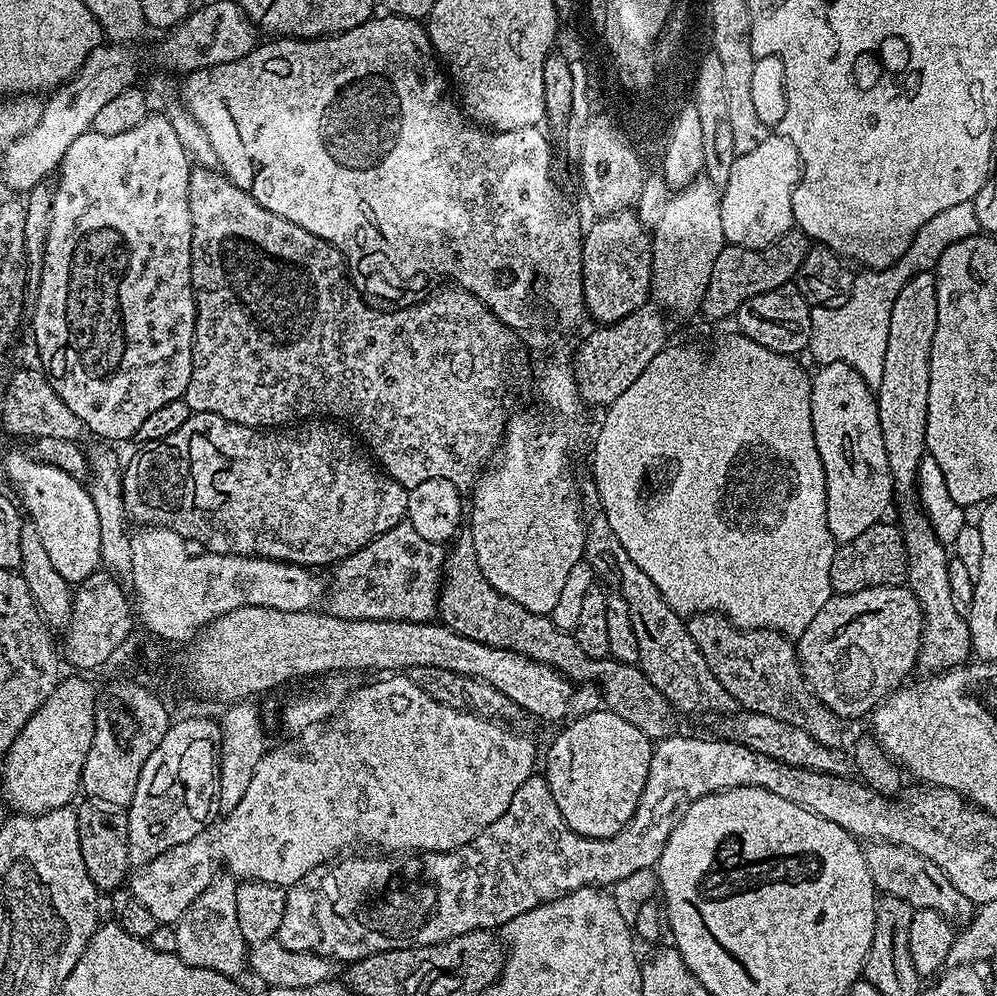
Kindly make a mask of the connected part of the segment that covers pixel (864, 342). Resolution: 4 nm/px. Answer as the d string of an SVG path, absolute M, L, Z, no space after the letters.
M971 200L958 202L958 206L949 206L942 214L934 214L918 234L914 234L914 242L890 266L875 270L857 271L852 278L852 293L842 306L837 308L811 309L812 329L808 339L807 351L812 352L817 365L830 362L849 364L858 370L868 387L879 389L882 382L882 370L886 363L886 338L890 338L890 310L894 310L894 298L910 278L919 272L932 272L942 258L946 246L954 246L954 242L962 242L966 238L977 235L981 231L976 213L976 205Z

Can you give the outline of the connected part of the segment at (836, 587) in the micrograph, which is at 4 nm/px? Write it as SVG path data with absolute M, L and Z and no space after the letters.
M881 522L862 530L858 538L840 544L830 562L833 593L845 596L874 586L900 586L908 579L908 555L904 549L903 531L895 523Z

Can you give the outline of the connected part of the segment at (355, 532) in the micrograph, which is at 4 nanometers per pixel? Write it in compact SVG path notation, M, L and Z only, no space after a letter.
M193 412L186 423L178 426L178 430L174 430L174 434L170 434L159 442L140 450L140 453L129 464L127 461L124 468L124 486L122 489L124 493L124 510L133 521L135 521L134 519L137 520L137 525L169 528L177 532L183 540L193 539L202 542L207 551L217 552L223 556L261 556L263 560L281 560L283 564L298 564L301 566L328 564L327 566L332 566L346 559L350 554L354 554L374 538L386 534L386 530L390 530L395 524L401 523L408 515L407 498L409 489L403 488L395 478L377 467L361 451L358 444L358 449L356 449L355 443L357 444L357 441L343 427L337 426L324 418L312 418L307 422L297 423L287 430L264 431L235 424L218 414Z

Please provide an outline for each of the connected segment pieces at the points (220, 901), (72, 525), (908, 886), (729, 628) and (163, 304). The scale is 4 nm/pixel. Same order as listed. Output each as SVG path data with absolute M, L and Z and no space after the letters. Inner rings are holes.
M230 874L223 875L215 875L173 925L177 939L175 953L192 968L210 969L234 978L243 966L245 969L248 946L238 928L237 879Z
M12 452L8 456L8 476L12 479L12 484L16 487L16 492L20 495L19 503L24 503L23 511L28 511L27 519L38 530L42 542L46 549L46 554L50 557L50 562L62 578L66 578L73 586L80 586L87 581L89 576L94 575L101 567L100 543L98 542L98 510L94 510L91 491L81 481L75 480L66 471L58 466L43 463L37 458L27 460L20 452Z
M872 842L867 845L868 869L877 893L894 898L902 898L913 910L934 910L945 920L967 926L974 917L974 906L946 878L946 874L934 862L922 858L914 850L901 844ZM956 916L956 920L954 919Z
M696 614L687 621L690 638L698 646L706 666L722 682L724 689L745 712L757 712L782 720L802 722L802 726L819 744L835 745L841 717L836 716L813 696L800 672L798 652L789 637L768 628L737 628L716 614Z
M149 114L142 122L138 122L138 126L134 126L134 130L126 130L122 134L98 134L94 131L88 131L71 143L70 148L66 150L66 154L60 162L58 169L60 181L56 180L54 184L55 192L53 194L52 209L50 210L49 236L45 242L45 256L42 262L40 285L34 292L36 309L32 312L32 336L36 339L37 346L40 347L41 362L39 361L39 363L41 365L48 364L46 375L52 382L52 389L59 394L62 402L66 402L66 406L70 406L70 410L74 410L74 414L79 418L81 425L87 431L89 428L94 435L101 436L104 439L101 441L104 442L116 442L112 440L131 441L136 435L138 426L142 426L142 422L146 422L146 417L149 414L154 414L154 410L158 410L158 406L181 399L186 386L190 382L192 343L194 342L194 326L196 325L196 295L192 293L192 222L190 220L190 202L188 201L192 170L193 165L190 163L188 151L184 149L182 142L178 142L178 134L174 134L174 126L171 119L167 115L156 116L156 114Z

